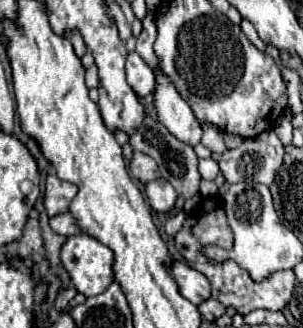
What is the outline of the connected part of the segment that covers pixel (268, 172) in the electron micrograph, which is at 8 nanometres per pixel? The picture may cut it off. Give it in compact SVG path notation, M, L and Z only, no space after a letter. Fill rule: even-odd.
M273 130L261 132L255 138L243 140L239 148L227 150L219 168L229 184L253 178L253 182L271 184L283 162L283 144Z

